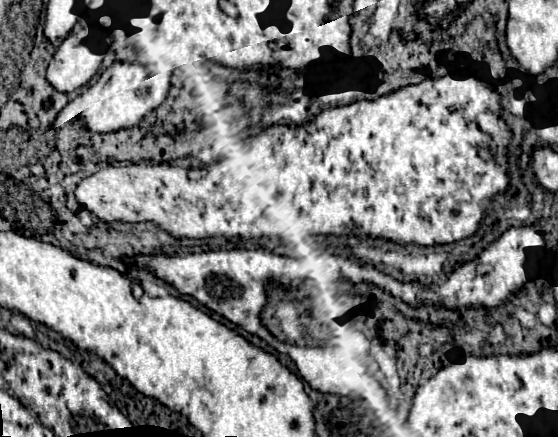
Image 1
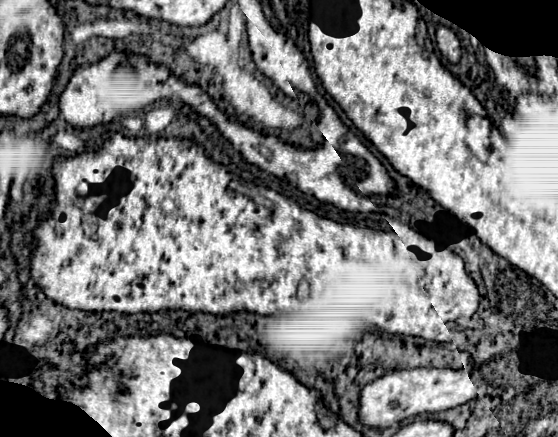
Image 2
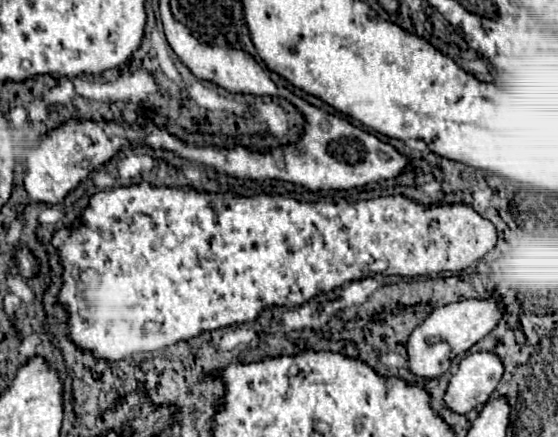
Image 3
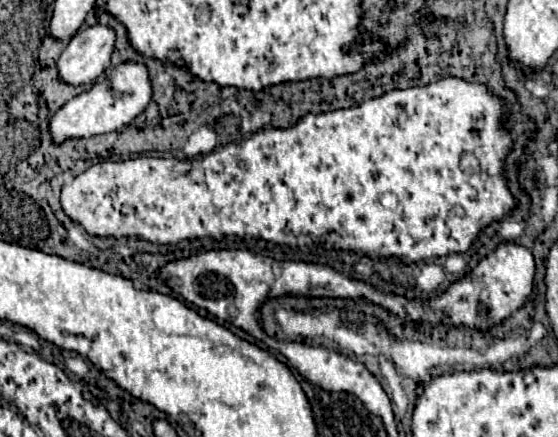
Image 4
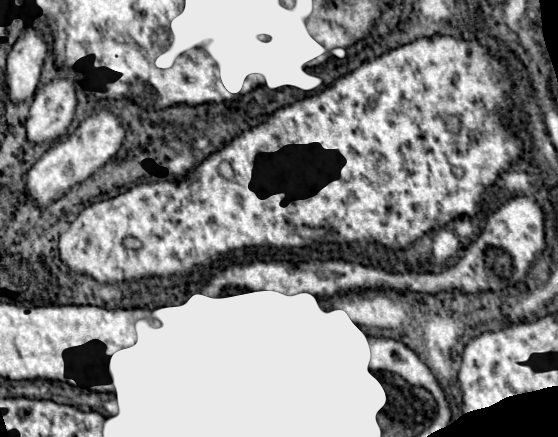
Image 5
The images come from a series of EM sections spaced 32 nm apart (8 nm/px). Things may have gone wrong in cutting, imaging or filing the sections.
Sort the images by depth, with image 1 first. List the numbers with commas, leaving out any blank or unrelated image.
1, 3, 4, 2, 5

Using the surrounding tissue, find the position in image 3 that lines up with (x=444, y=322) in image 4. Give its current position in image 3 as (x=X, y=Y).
(x=112, y=119)

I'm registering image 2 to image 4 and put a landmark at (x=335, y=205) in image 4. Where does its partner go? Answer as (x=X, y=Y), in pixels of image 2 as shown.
(x=216, y=217)

